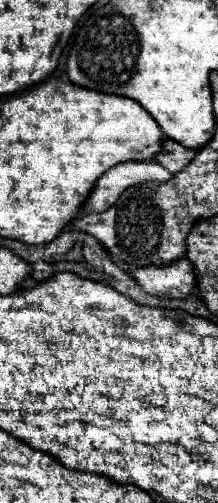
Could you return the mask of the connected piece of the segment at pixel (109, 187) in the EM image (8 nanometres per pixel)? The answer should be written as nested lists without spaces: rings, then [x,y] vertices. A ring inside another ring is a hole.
[[[154,160],[124,162],[120,166],[114,166],[98,180],[88,202],[84,204],[84,214],[108,210],[128,186],[138,186],[144,182],[168,182],[172,176],[174,174],[170,174],[164,166],[160,166]]]

